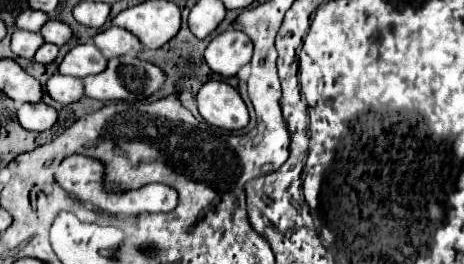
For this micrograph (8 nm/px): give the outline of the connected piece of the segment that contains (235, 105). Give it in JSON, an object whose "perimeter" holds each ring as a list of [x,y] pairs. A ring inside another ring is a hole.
{"perimeter":[[[206,81],[196,95],[196,103],[200,115],[214,127],[234,131],[248,125],[248,109],[238,89],[226,81]]]}

